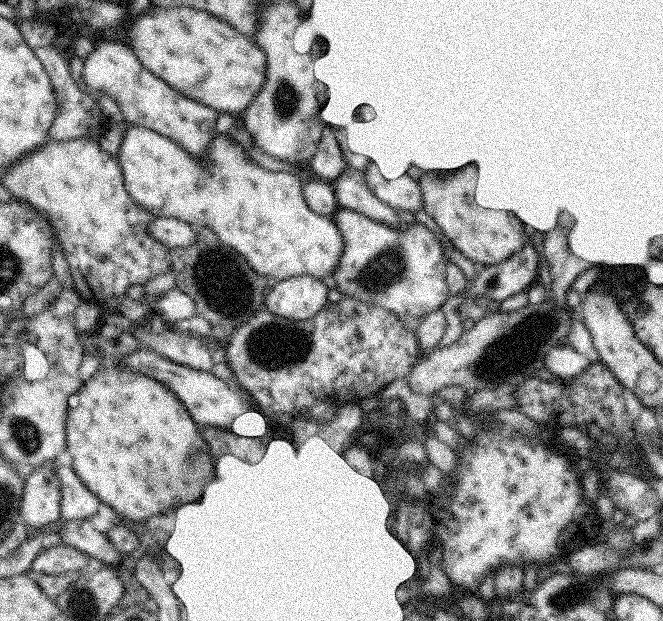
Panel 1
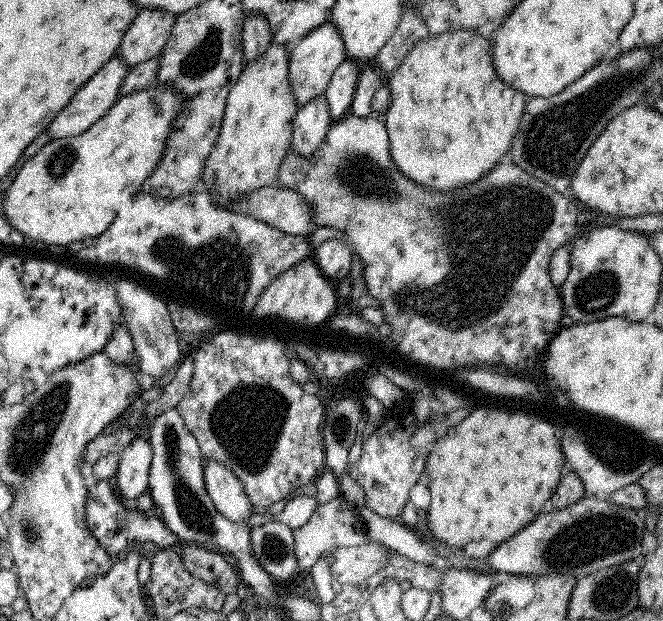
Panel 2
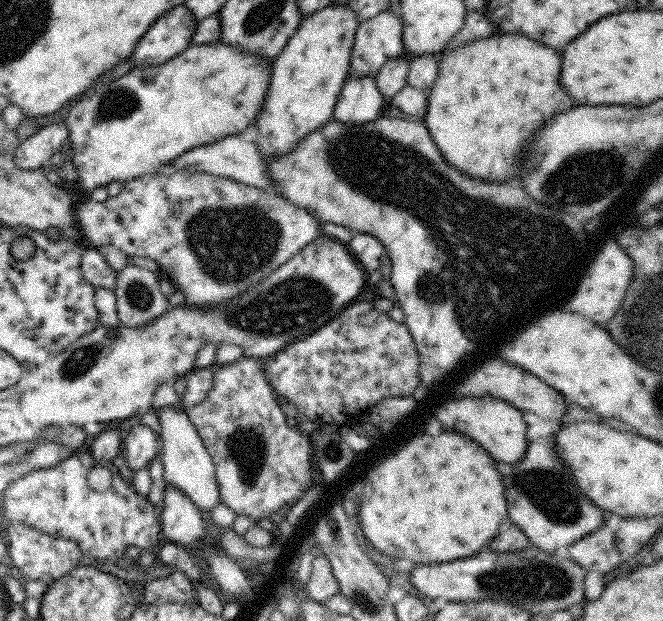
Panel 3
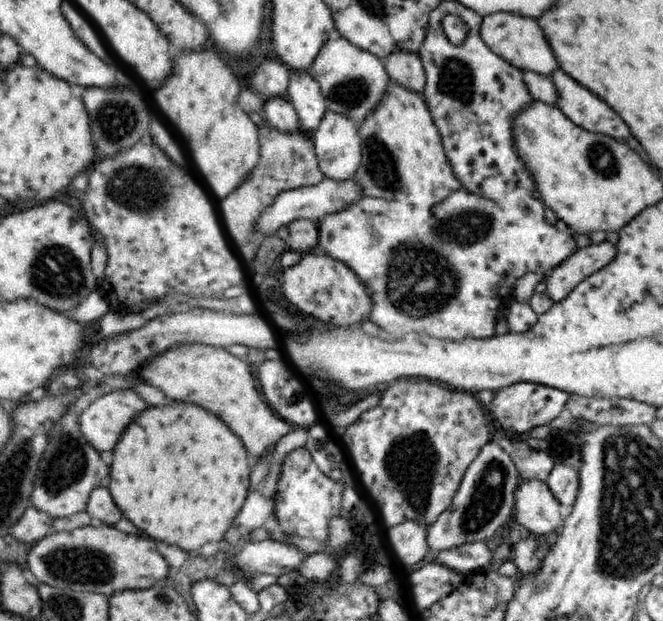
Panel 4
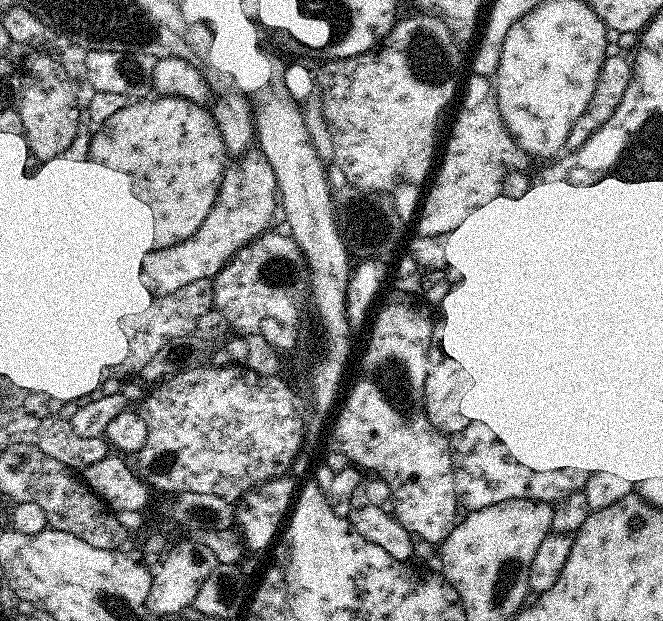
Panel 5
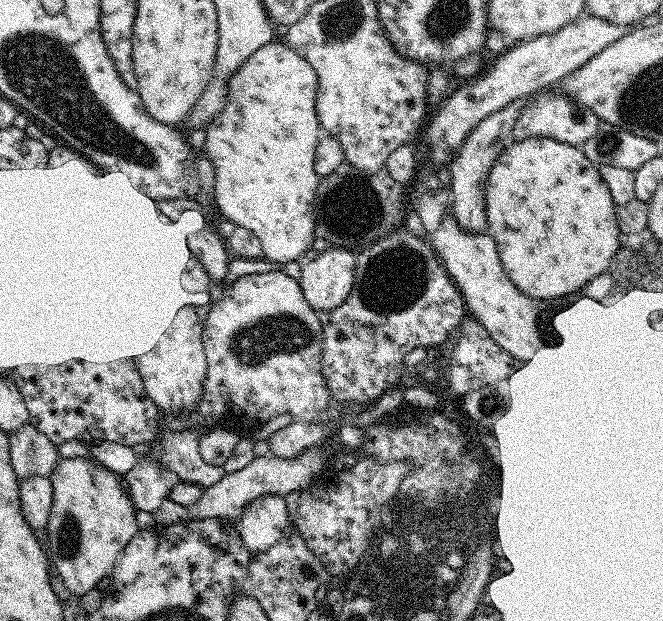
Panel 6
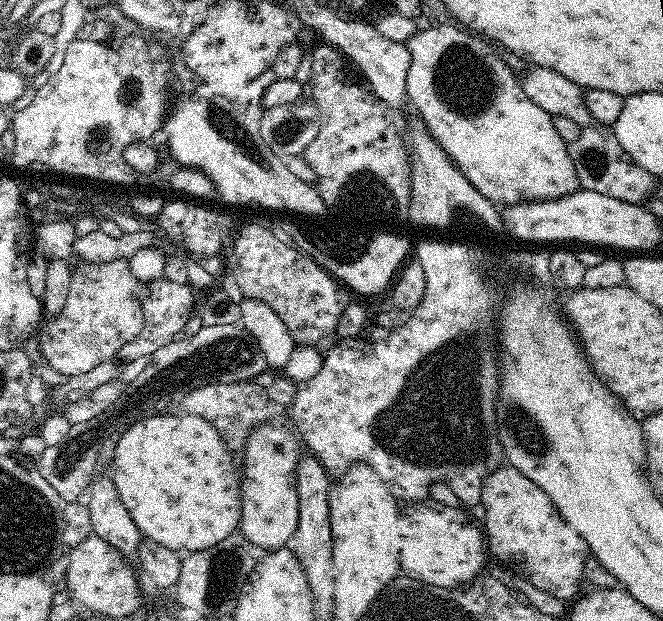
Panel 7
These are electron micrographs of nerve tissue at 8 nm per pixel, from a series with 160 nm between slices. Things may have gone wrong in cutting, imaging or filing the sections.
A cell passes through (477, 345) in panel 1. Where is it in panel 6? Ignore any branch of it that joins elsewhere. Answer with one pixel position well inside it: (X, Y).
(227, 500)

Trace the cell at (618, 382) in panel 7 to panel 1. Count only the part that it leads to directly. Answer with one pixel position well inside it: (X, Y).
(261, 214)

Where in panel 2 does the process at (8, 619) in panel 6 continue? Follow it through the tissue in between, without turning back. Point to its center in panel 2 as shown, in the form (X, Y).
(50, 6)

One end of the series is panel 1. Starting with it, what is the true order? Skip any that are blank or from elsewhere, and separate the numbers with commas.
1, 6, 5, 4, 2, 3, 7

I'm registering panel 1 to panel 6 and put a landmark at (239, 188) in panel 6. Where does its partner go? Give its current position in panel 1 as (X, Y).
(266, 172)

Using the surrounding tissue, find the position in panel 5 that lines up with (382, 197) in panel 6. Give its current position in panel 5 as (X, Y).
(334, 192)

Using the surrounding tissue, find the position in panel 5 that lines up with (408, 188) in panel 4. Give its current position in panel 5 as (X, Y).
(451, 366)

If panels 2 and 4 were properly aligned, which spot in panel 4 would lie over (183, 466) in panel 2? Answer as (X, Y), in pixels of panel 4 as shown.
(474, 490)

